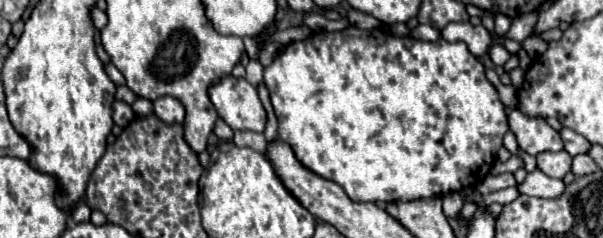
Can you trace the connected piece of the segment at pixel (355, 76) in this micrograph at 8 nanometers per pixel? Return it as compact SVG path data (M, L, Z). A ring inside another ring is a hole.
M348 26L340 32L318 32L306 40L292 42L284 52L266 68L264 84L270 90L270 100L278 116L278 136L292 146L296 158L314 174L328 178L344 188L354 202L394 202L394 200L416 200L428 196L446 196L450 192L474 186L480 176L482 180L494 166L496 152L502 148L502 138L508 132L508 118L504 104L500 102L496 88L486 80L484 66L468 52L466 44L460 42L424 42L410 36L394 36L382 30L360 30Z

